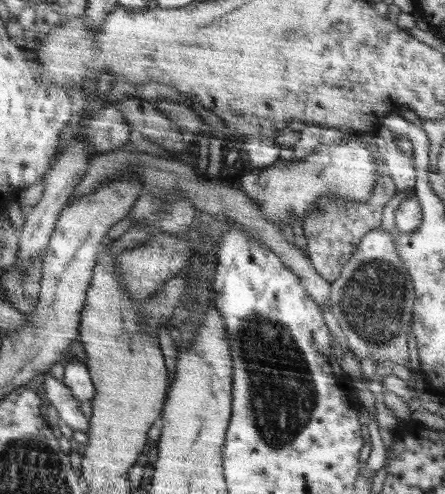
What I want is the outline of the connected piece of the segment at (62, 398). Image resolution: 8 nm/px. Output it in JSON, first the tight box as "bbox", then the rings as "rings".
{"bbox":[44,373,89,433],"rings":[[[48,373],[45,377],[44,389],[46,402],[54,406],[58,412],[59,421],[74,430],[87,433],[89,419],[82,412],[81,403],[72,395],[70,388],[63,381],[57,380]]]}

